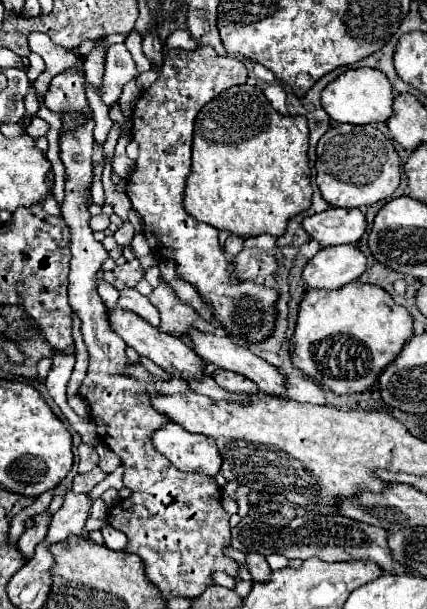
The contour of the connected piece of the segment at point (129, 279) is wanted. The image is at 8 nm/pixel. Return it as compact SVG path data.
M136 258L130 260L130 262L126 262L126 264L122 264L122 266L116 266L112 272L114 272L114 276L116 276L118 280L122 280L128 288L136 286L138 280L144 276L142 266L140 266L140 262L138 262Z

